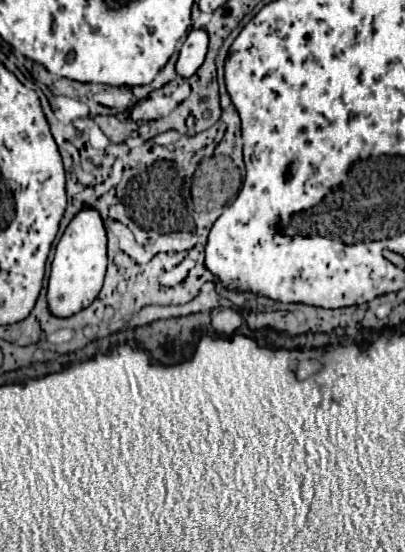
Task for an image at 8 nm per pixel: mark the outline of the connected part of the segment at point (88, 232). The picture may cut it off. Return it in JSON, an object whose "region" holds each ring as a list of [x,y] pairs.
{"region":[[[84,209],[72,219],[56,247],[50,271],[50,285],[47,289],[48,307],[52,315],[64,319],[86,309],[98,297],[104,273],[106,273],[106,229],[96,209]]]}

